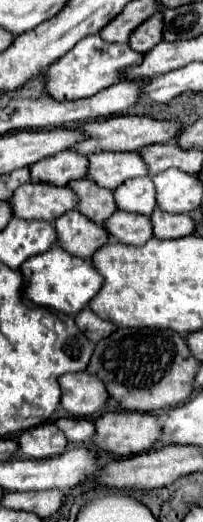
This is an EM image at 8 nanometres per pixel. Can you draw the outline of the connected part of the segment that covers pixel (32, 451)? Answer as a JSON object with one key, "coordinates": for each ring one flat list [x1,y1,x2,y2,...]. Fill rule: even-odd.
{"coordinates":[[44,422,36,428,22,432,18,444,20,444,20,454,26,458,50,458,66,452,68,440,62,434,62,430,58,430,56,424]]}

